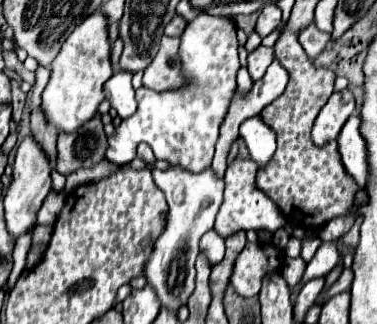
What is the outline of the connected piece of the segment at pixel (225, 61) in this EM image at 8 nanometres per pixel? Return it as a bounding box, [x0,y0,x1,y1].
[105,16,239,172]

